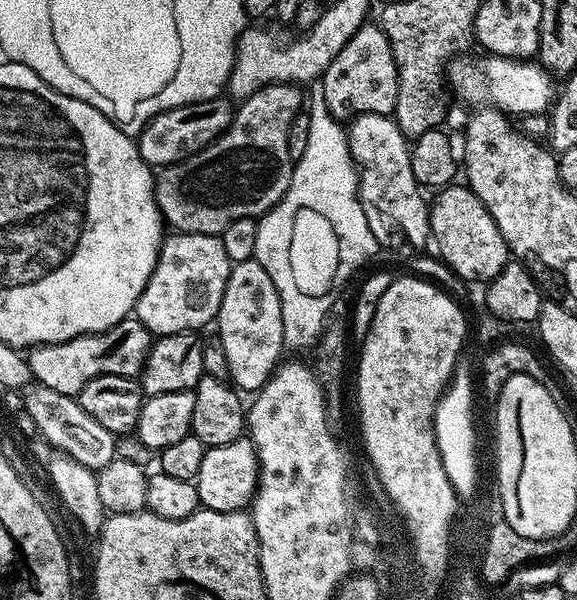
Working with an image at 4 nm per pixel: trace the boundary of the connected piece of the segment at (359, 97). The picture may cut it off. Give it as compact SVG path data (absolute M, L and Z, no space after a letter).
M368 21L345 41L341 53L333 57L327 72L321 76L321 98L334 119L350 121L357 115L391 115L397 105L399 67L387 34L378 22Z

